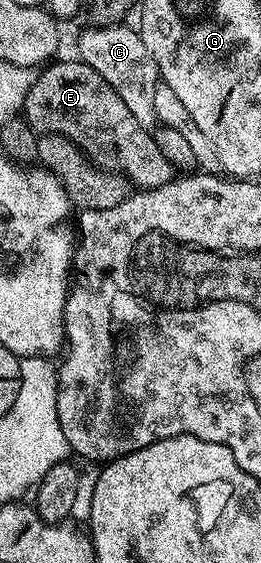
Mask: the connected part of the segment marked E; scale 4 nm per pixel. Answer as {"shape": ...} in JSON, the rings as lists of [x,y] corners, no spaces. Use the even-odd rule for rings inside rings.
{"shape":[[[80,58],[72,59],[58,59],[42,67],[36,73],[38,74],[37,81],[34,84],[32,81],[28,85],[25,93],[23,119],[30,129],[38,134],[50,132],[67,137],[72,144],[76,144],[85,153],[85,159],[90,164],[106,170],[116,170],[130,185],[134,184],[132,186],[134,189],[158,188],[174,180],[175,169],[171,166],[171,162],[167,162],[167,158],[163,158],[159,146],[155,146],[152,131],[134,118],[131,110],[123,106],[123,98],[115,94],[112,86],[94,68],[84,64]]]}

